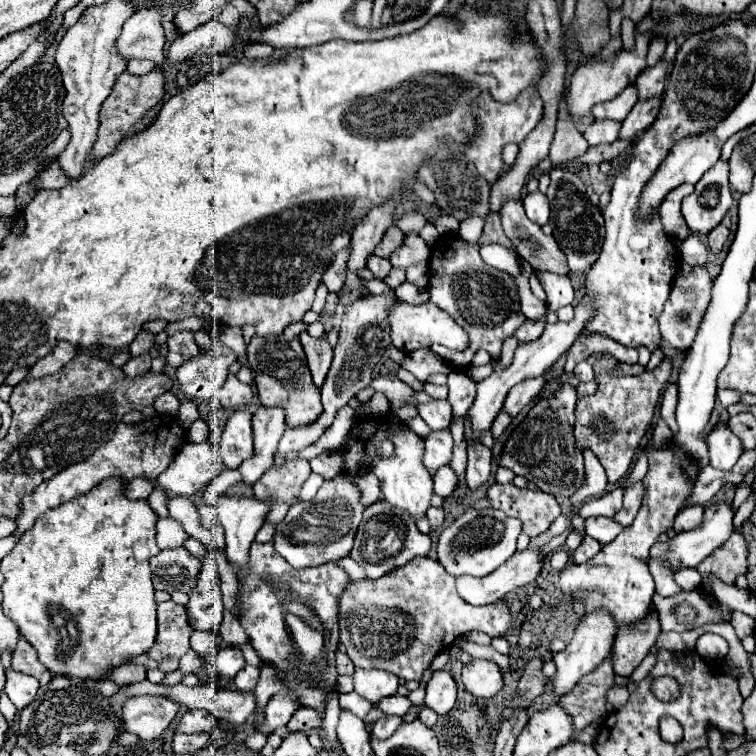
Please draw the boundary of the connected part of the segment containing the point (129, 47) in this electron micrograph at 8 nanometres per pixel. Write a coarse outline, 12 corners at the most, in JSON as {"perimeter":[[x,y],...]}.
{"perimeter":[[156,6],[138,8],[116,40],[126,60],[164,64]]}

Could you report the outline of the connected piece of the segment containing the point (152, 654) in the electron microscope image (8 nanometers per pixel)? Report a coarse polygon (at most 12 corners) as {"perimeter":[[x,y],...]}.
{"perimeter":[[158,604],[158,634],[148,658],[174,672],[190,650],[184,606]]}

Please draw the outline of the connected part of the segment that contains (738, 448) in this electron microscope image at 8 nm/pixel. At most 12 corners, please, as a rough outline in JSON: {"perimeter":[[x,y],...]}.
{"perimeter":[[726,426],[708,436],[710,466],[730,472],[744,452]]}

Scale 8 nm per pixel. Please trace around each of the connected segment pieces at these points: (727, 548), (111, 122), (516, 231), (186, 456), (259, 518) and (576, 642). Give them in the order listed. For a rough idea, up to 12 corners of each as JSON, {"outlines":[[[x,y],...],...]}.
{"outlines":[[[732,532],[698,568],[732,584],[746,572],[744,536]],[[162,68],[122,72],[102,102],[90,158],[108,156],[164,96]],[[522,202],[500,210],[502,228],[534,270],[568,274],[564,254],[530,222]],[[188,442],[158,476],[168,496],[202,492],[224,464],[210,442]],[[222,496],[218,514],[226,530],[226,558],[238,576],[230,610],[244,616],[242,578],[248,550],[270,510],[258,498]],[[582,618],[568,648],[554,654],[554,700],[570,694],[612,650],[616,624]]]}

